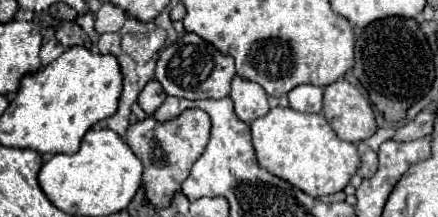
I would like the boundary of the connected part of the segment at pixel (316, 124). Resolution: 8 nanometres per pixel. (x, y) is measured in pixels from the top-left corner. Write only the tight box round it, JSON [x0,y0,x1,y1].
[250,106,360,196]

